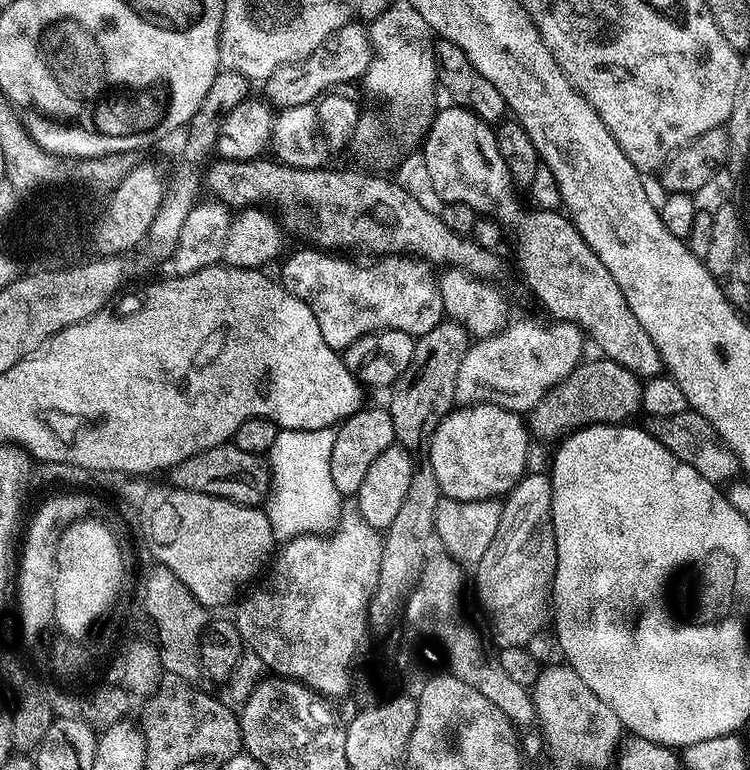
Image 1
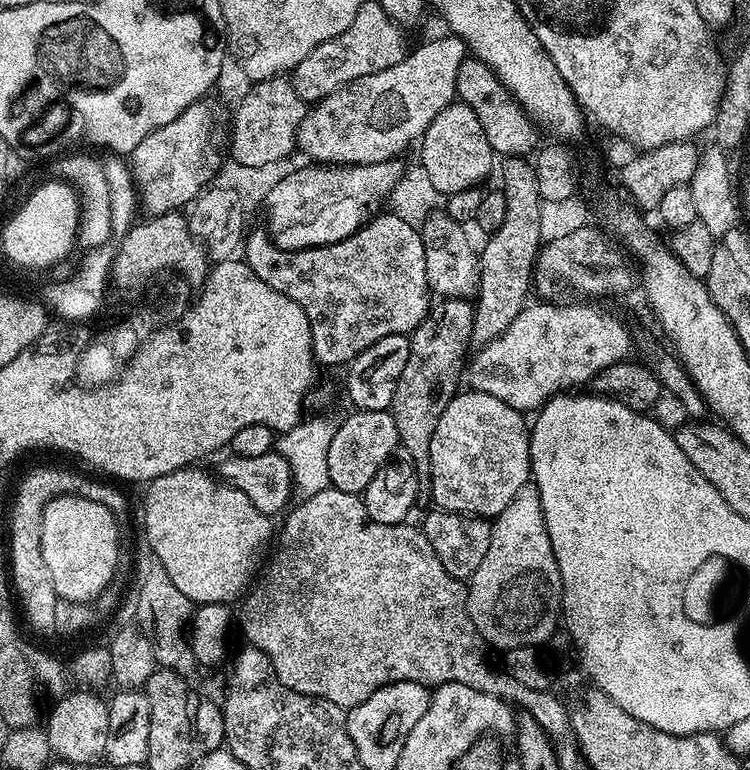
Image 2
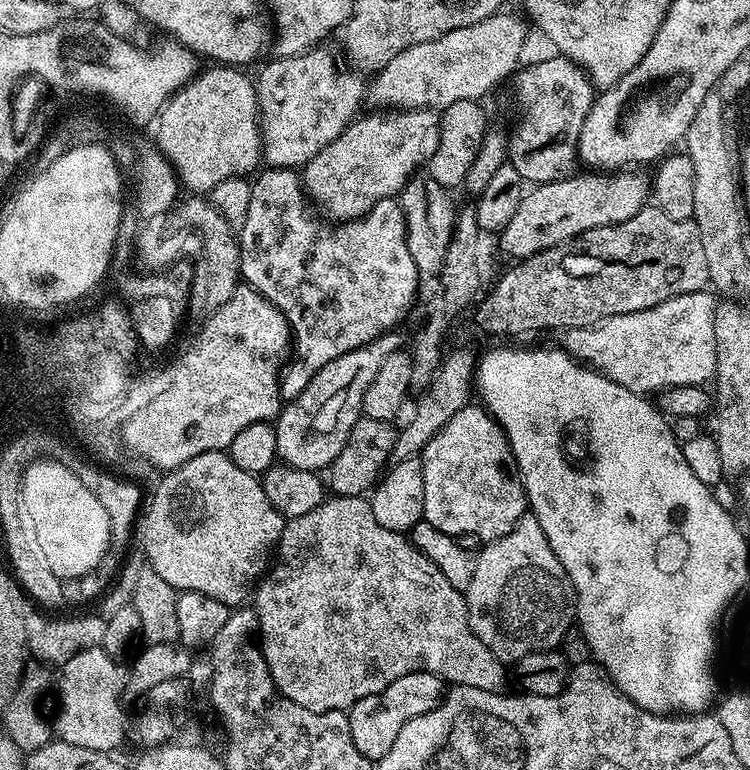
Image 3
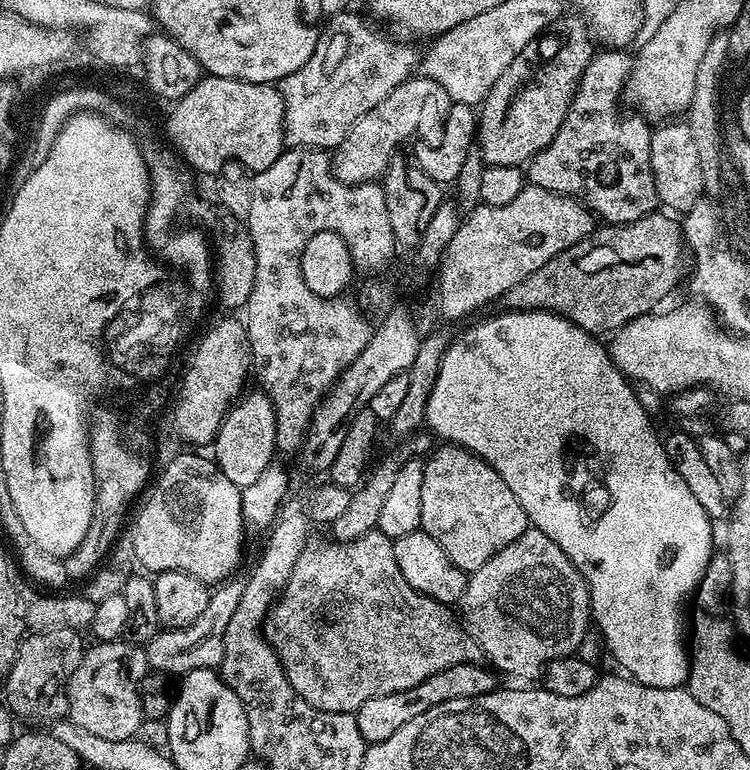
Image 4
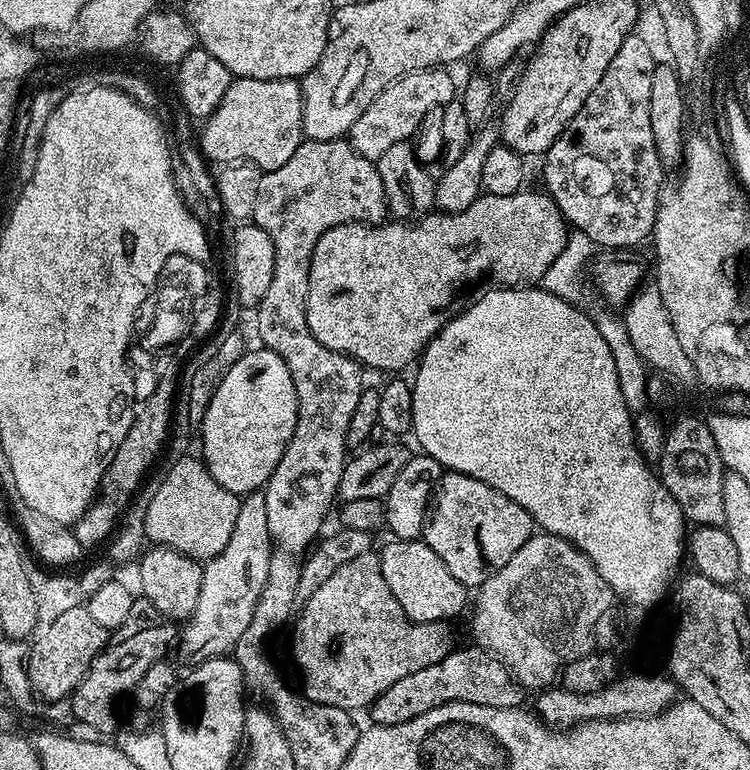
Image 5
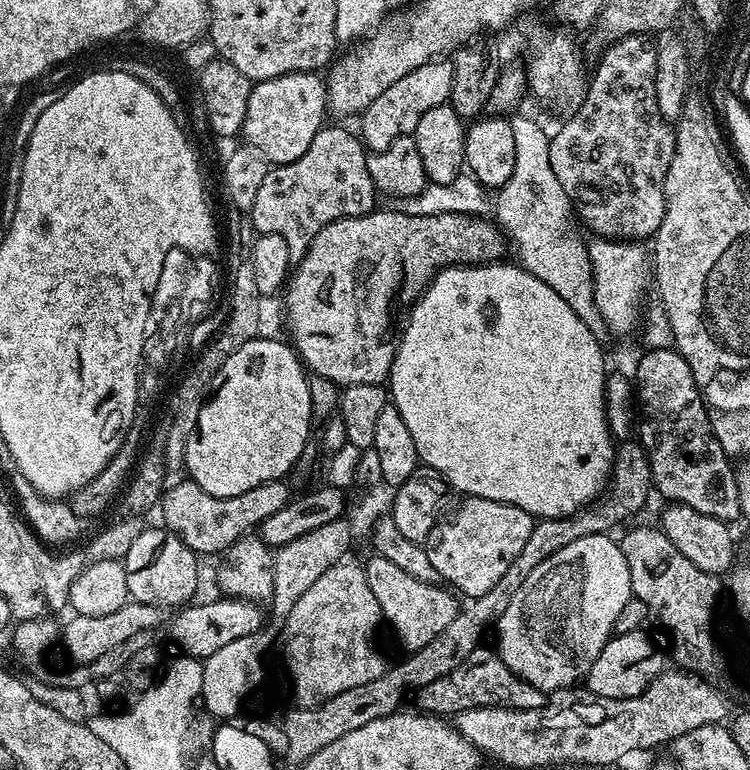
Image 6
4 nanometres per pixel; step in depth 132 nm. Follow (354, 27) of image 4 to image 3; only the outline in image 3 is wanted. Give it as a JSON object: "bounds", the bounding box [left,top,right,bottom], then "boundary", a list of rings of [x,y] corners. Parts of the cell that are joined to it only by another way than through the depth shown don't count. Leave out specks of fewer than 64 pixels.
{"bounds":[255,46,366,169],"boundary":[[[317,46],[296,56],[276,56],[260,73],[255,73],[256,101],[260,111],[260,151],[265,165],[303,169],[304,163],[314,158],[322,146],[330,146],[330,142],[334,142],[334,138],[338,138],[338,134],[357,119],[360,103],[363,105],[366,100],[366,80],[355,70],[347,71],[339,72],[335,54],[327,52],[324,46]]]}

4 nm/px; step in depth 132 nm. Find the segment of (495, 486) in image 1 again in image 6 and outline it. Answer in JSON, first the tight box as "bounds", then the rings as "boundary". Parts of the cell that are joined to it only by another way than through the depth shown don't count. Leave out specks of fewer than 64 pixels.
{"bounds":[424,496,534,598],"boundary":[[[470,496],[461,501],[460,509],[453,514],[452,520],[441,519],[434,530],[430,530],[424,549],[437,577],[441,581],[449,580],[444,582],[461,597],[473,598],[486,594],[492,586],[497,585],[502,574],[509,569],[510,562],[529,541],[534,517],[518,506],[494,502],[490,498]]]}

